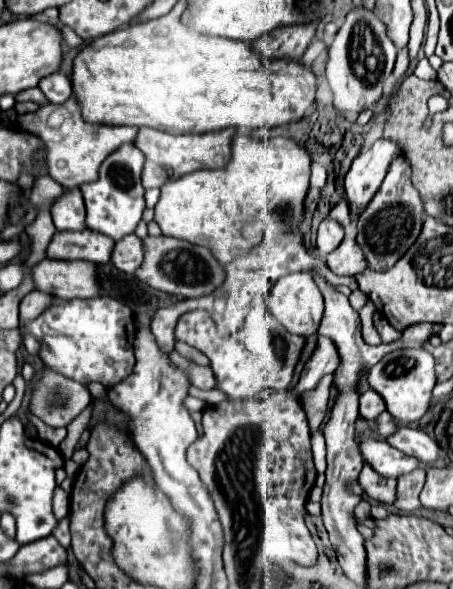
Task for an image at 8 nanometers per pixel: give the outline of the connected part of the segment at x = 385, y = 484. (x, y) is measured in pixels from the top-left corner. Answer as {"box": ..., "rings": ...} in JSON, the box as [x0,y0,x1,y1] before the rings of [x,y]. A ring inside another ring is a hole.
{"box":[358,463,396,505],"rings":[[[368,463],[362,465],[362,471],[358,475],[358,483],[364,489],[364,493],[368,497],[372,497],[374,501],[392,505],[396,499],[396,479],[380,477]]]}

